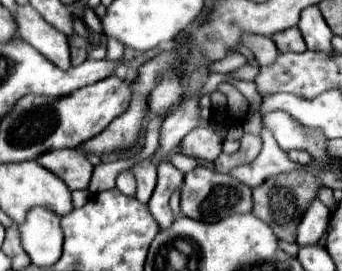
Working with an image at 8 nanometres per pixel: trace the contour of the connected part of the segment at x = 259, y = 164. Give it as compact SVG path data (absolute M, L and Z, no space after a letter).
M262 128L263 146L260 155L248 163L248 165L240 165L230 169L230 175L240 179L242 183L246 183L248 187L256 187L260 185L264 179L276 175L276 173L284 173L284 171L292 171L294 167L298 167L294 161L290 161L286 157L286 153L280 149L276 139L272 133L266 128Z

